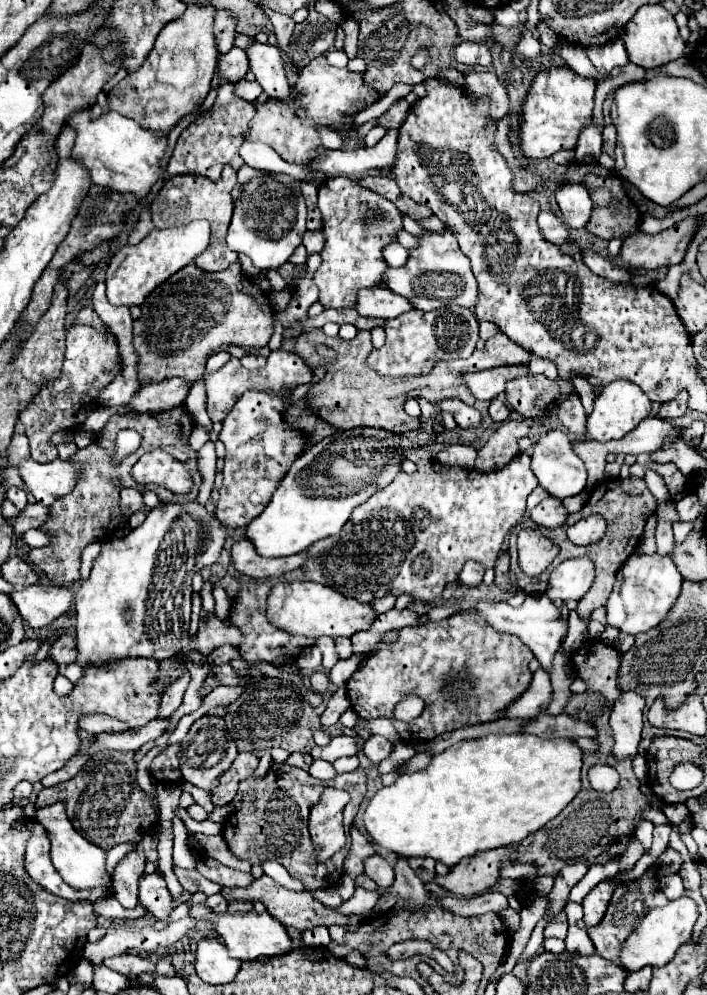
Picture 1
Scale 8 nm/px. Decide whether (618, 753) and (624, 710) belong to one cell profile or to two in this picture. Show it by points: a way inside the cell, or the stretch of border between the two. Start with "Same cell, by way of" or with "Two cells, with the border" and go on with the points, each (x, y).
Same cell, by way of (619, 726)

